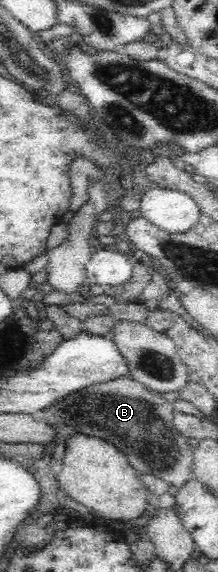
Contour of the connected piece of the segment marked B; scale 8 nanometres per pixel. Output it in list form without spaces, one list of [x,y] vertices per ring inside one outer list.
[[[131,377],[117,378],[69,394],[39,413],[45,423],[72,426],[76,433],[111,442],[141,474],[153,474],[169,486],[182,488],[192,480],[193,448],[175,428],[174,409],[162,393],[150,391]]]

